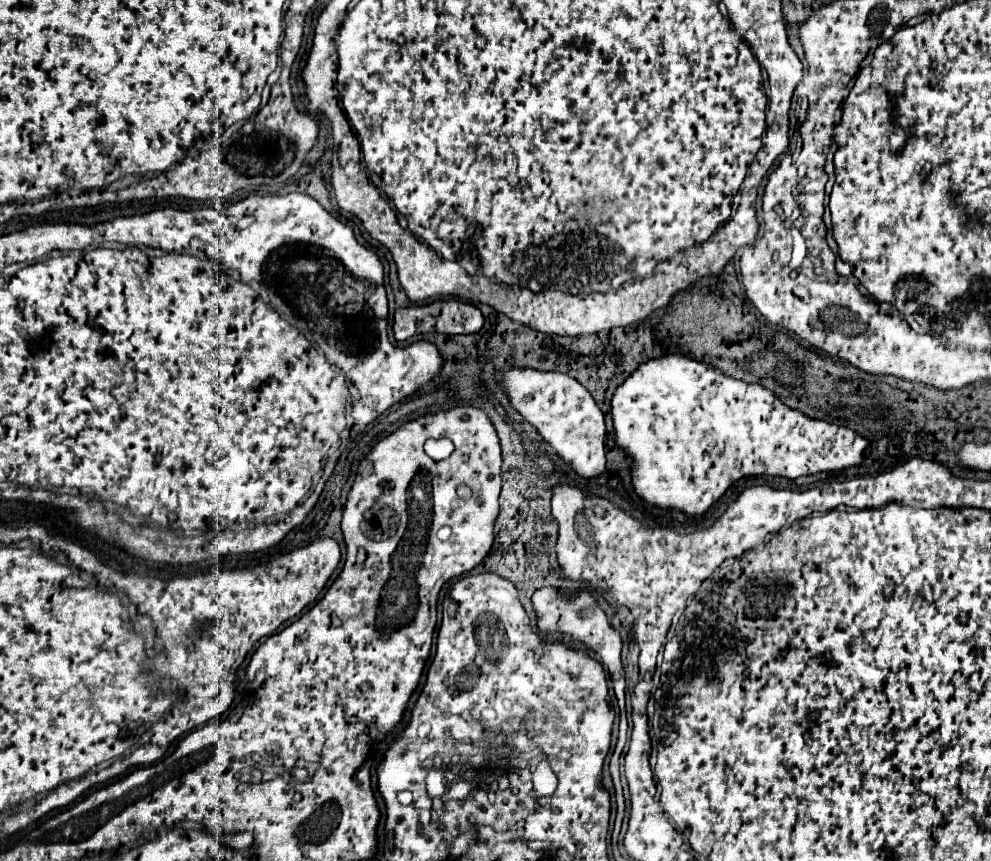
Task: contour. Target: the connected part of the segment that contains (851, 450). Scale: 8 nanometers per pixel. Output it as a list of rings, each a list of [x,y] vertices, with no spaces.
[[[670,354],[642,364],[612,398],[612,416],[616,442],[634,456],[634,490],[648,504],[674,508],[690,516],[704,514],[732,482],[744,476],[784,476],[798,478],[824,470],[842,470],[858,466],[864,460],[868,440],[854,430],[834,426],[824,420],[812,420],[784,406],[770,390],[760,384],[746,384],[724,376],[722,372],[690,360],[682,354]]]

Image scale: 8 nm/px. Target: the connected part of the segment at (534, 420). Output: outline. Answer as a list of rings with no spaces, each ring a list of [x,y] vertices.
[[[512,368],[502,374],[500,386],[506,388],[512,406],[544,436],[546,442],[570,462],[574,472],[584,478],[594,478],[604,472],[604,414],[592,394],[574,378],[560,372],[538,372],[532,368]]]

